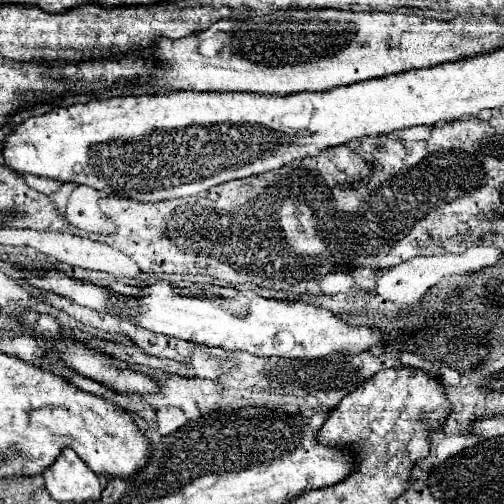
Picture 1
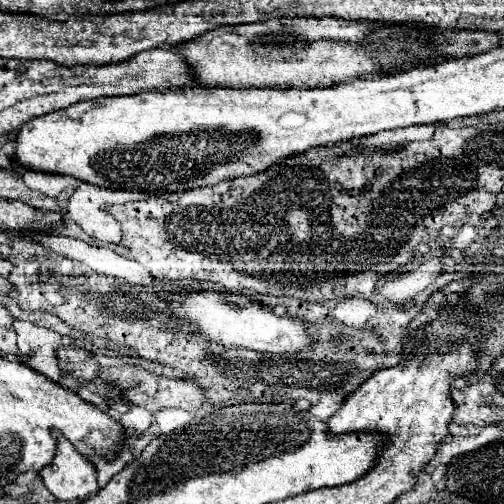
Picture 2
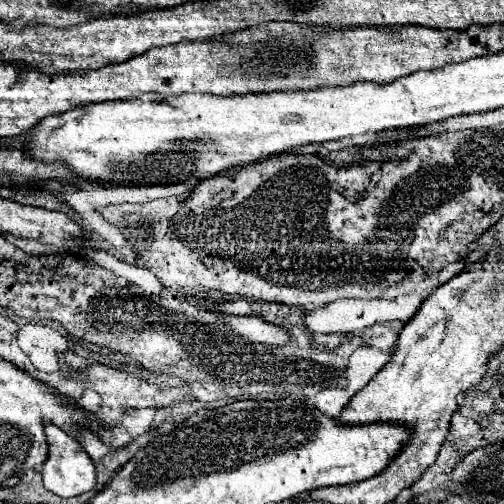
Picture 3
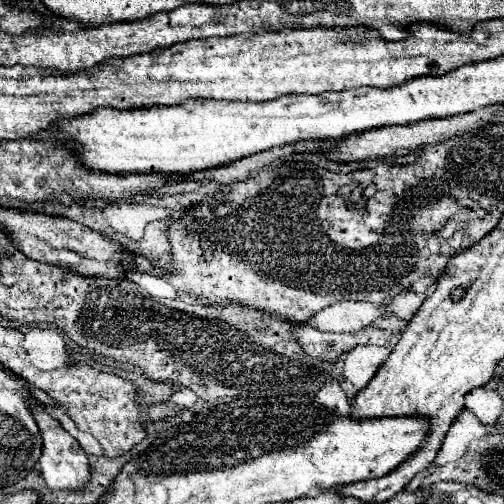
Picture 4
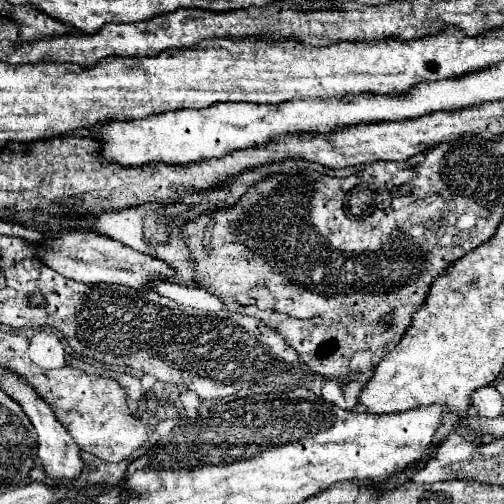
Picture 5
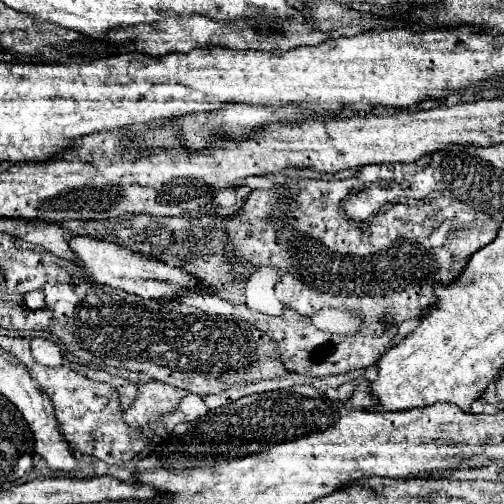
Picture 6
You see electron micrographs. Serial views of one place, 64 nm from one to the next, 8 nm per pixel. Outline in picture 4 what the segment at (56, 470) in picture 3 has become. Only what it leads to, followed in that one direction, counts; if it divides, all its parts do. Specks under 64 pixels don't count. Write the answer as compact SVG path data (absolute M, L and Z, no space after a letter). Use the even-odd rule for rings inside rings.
M38 402L32 404L32 414L34 414L34 420L38 424L38 430L40 430L40 436L42 436L42 454L40 454L40 470L42 470L42 476L48 484L48 488L52 490L76 490L76 488L82 488L88 484L90 480L90 464L88 464L88 456L86 452L82 450L82 446L78 444L76 438L72 438L62 426L58 420L54 420L44 406L40 406Z

